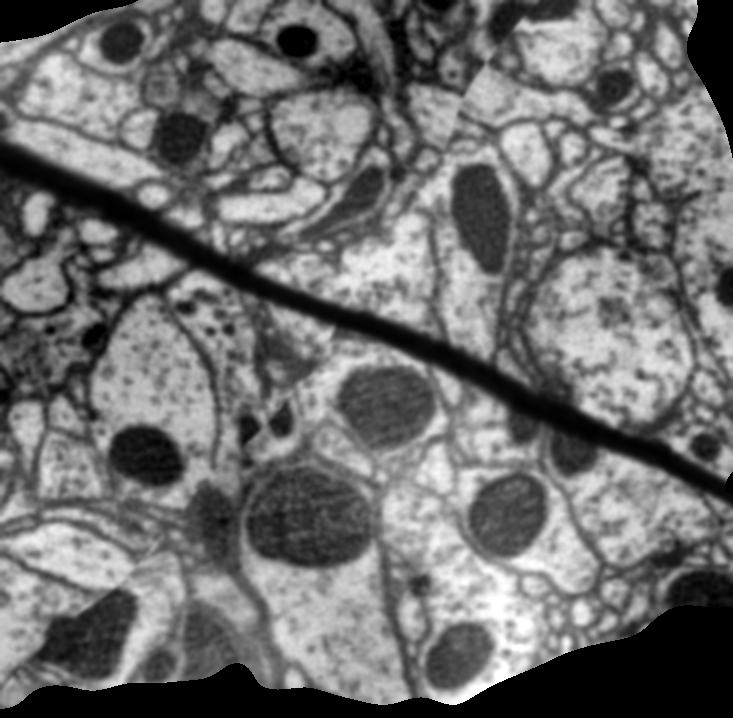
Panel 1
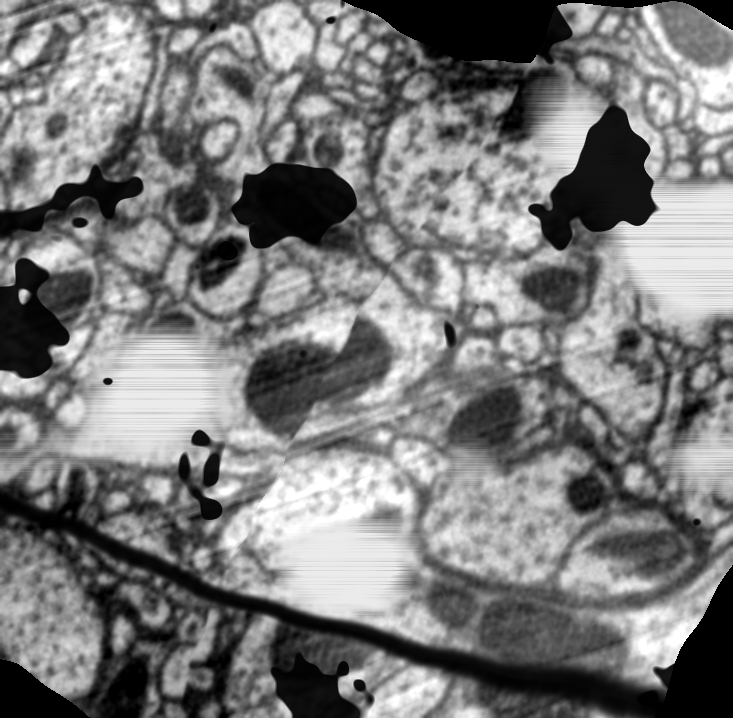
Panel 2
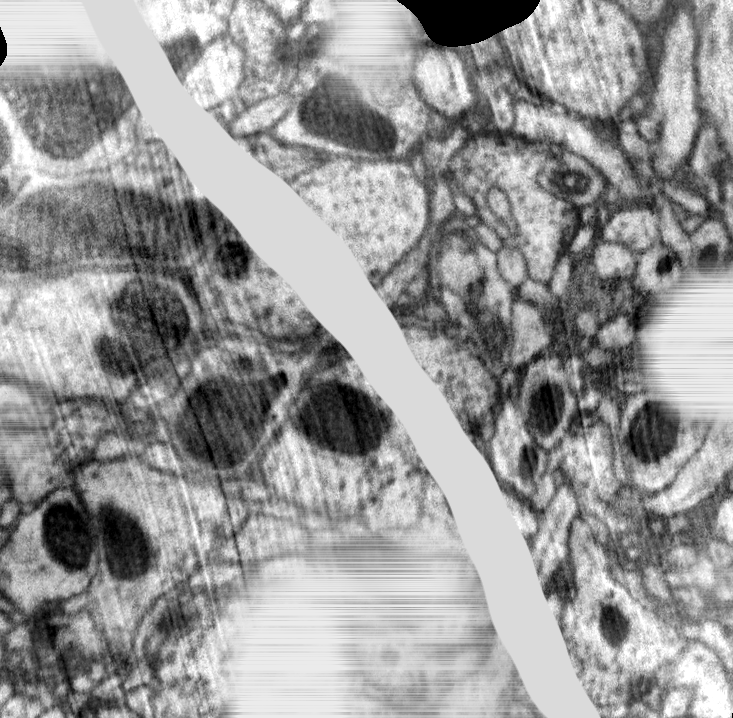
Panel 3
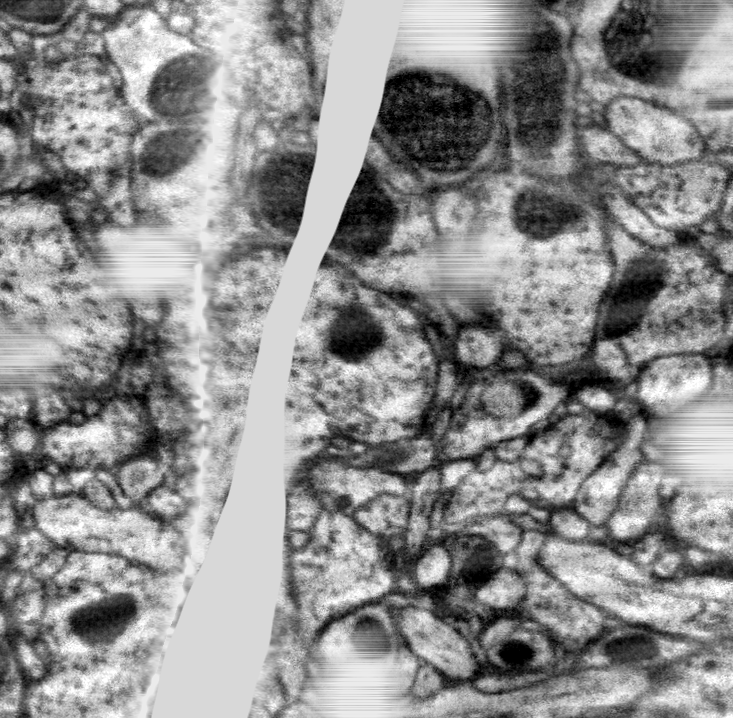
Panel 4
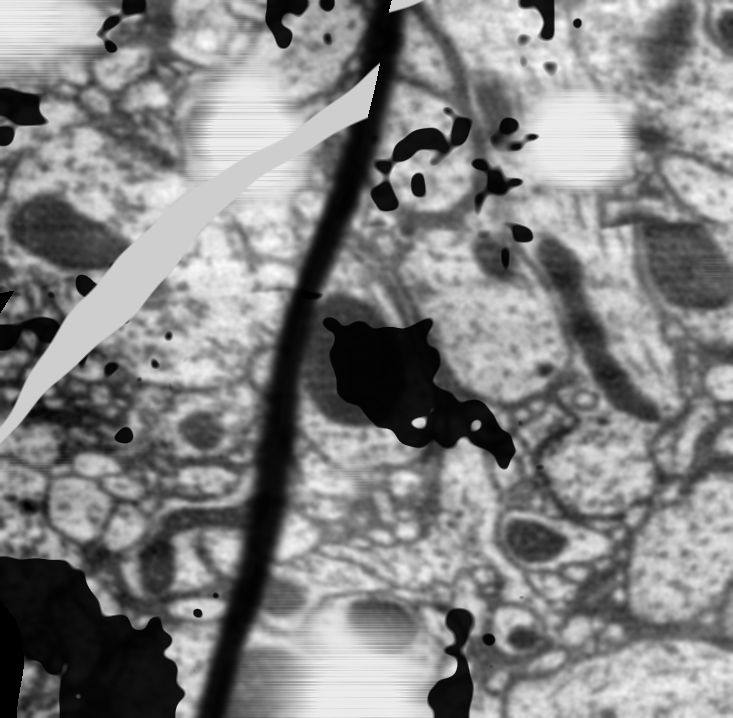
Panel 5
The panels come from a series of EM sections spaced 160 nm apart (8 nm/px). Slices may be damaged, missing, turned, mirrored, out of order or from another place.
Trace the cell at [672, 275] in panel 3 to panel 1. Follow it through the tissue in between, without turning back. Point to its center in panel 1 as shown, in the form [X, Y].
[136, 129]

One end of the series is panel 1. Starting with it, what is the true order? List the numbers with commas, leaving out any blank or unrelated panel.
1, 4, 3, 2, 5

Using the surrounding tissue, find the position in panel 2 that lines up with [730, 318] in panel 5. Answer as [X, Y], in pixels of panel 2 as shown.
[250, 668]

